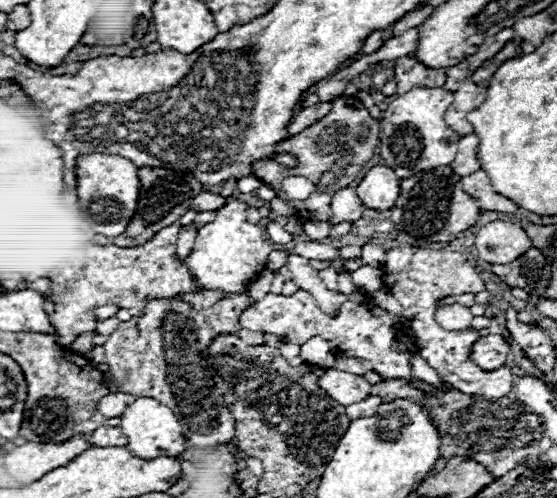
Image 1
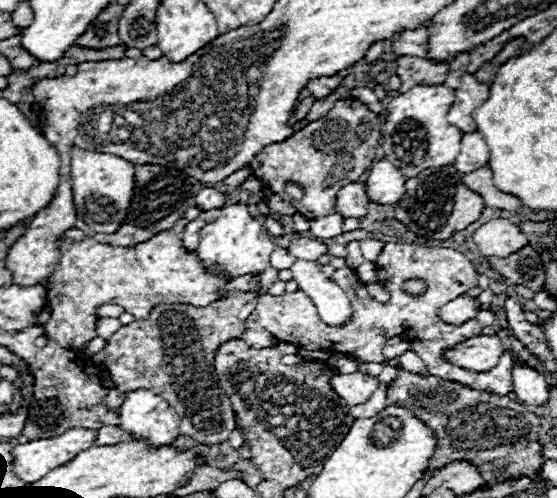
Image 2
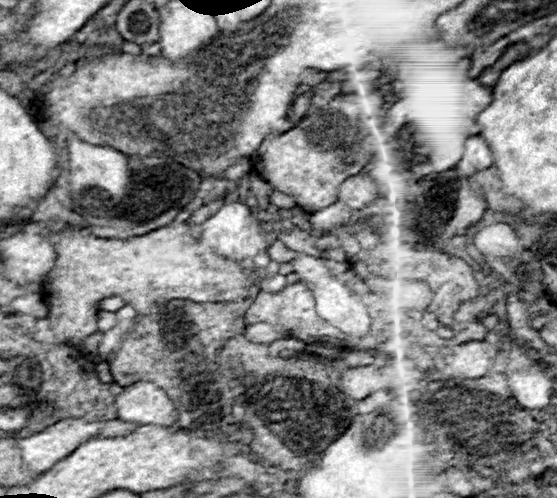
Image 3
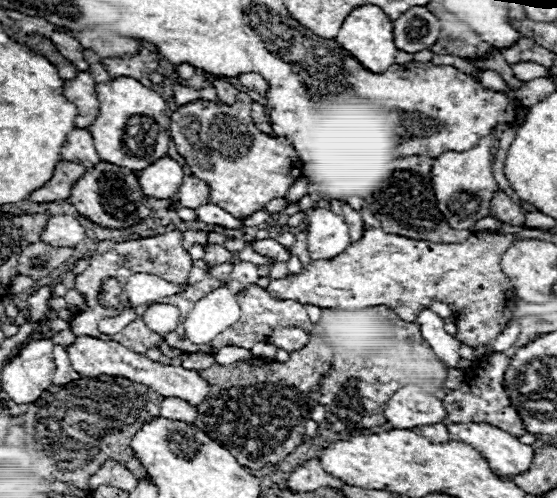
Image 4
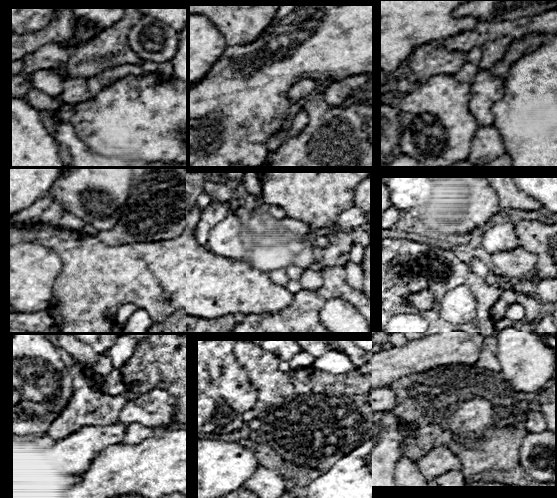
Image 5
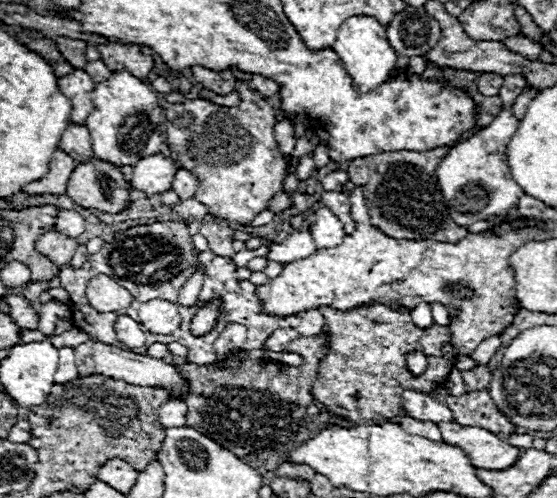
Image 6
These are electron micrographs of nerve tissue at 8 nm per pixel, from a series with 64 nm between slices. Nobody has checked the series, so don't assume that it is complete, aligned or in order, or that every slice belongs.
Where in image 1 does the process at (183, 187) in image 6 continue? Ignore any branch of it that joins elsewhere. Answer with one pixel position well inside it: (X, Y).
(344, 206)

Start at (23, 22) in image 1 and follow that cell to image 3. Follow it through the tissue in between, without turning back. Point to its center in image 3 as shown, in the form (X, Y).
(27, 6)

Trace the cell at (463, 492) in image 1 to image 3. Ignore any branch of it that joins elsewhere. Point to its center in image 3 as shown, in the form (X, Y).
(457, 482)

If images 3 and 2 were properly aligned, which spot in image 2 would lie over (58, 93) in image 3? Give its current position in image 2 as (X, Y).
(59, 99)

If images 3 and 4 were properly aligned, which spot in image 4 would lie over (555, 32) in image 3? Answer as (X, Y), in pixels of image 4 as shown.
(2, 26)

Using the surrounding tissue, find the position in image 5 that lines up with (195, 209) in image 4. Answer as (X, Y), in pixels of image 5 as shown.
(359, 215)

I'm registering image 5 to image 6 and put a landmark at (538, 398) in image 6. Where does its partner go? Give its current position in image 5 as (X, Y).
(30, 400)

